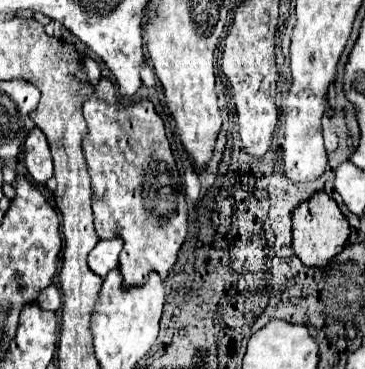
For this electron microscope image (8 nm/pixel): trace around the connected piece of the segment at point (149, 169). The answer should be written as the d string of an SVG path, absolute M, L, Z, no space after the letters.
M104 77L98 81L94 95L84 103L82 111L88 123L88 135L84 137L82 149L92 181L92 211L96 233L100 239L122 237L124 249L120 253L120 271L124 277L124 287L142 285L148 279L150 271L158 271L160 277L166 279L186 237L188 205L182 193L180 173L170 149L170 141L166 137L164 119L158 115L152 101L148 99L132 105L122 105L116 97L114 83Z

